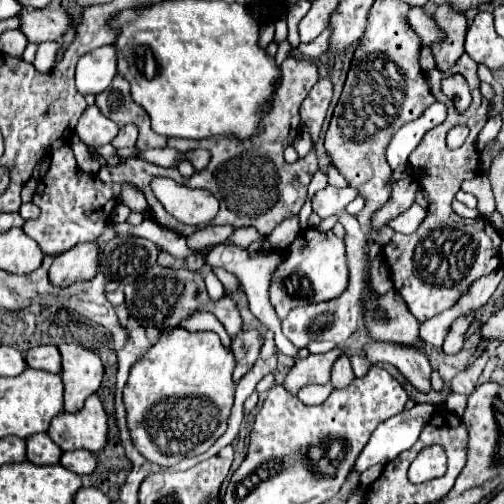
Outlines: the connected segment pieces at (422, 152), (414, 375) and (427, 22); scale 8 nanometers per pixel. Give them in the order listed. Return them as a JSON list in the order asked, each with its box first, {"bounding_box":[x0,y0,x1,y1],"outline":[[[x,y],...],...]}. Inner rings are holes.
[{"bounding_box":[383,54,501,322],"outline":[[[463,54],[459,62],[453,66],[451,74],[461,74],[467,80],[473,96],[469,108],[465,112],[455,112],[455,106],[451,104],[451,100],[441,92],[441,80],[447,78],[447,74],[439,70],[427,72],[431,92],[439,102],[447,104],[449,116],[441,126],[429,130],[427,136],[421,140],[421,144],[409,156],[413,174],[417,176],[425,192],[425,200],[429,202],[427,218],[413,234],[393,234],[389,244],[383,246],[383,260],[391,272],[393,288],[405,298],[409,312],[419,322],[425,322],[437,316],[439,312],[453,308],[477,278],[487,276],[501,266],[501,248],[499,248],[501,234],[495,232],[489,220],[487,222],[463,220],[451,210],[451,200],[461,188],[461,182],[467,178],[475,178],[479,172],[479,160],[477,160],[479,154],[475,150],[475,138],[485,126],[487,110],[489,110],[489,100],[485,100],[479,92],[479,76],[477,76],[475,60]],[[457,124],[469,126],[469,138],[459,150],[449,150],[445,144],[445,136]]]},{"bounding_box":[365,342,431,394],"outline":[[[373,342],[365,346],[367,360],[371,364],[387,362],[393,364],[415,390],[427,394],[431,392],[431,364],[425,354],[425,346],[399,346],[389,342]]]},{"bounding_box":[405,6,445,46],"outline":[[[409,6],[405,20],[413,28],[413,32],[421,38],[423,46],[433,46],[433,44],[445,40],[445,32],[435,24],[433,16],[427,14],[421,6]]]}]

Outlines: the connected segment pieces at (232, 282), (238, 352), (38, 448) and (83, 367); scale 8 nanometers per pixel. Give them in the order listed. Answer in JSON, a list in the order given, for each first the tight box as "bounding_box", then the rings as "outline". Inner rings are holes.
[{"bounding_box":[213,268,241,292],"outline":[[[213,268],[213,272],[215,272],[217,278],[223,282],[223,286],[225,286],[227,292],[235,292],[235,290],[241,286],[239,280],[237,280],[237,276],[233,276],[231,272],[227,272],[225,268]]]},{"bounding_box":[231,330,261,382],"outline":[[[239,330],[235,338],[231,338],[231,348],[237,358],[237,368],[233,372],[233,380],[237,382],[241,376],[245,376],[259,358],[261,350],[261,334],[259,330]]]},{"bounding_box":[27,434,63,466],"outline":[[[39,434],[39,436],[31,436],[31,440],[27,440],[27,460],[39,466],[47,466],[47,464],[59,464],[63,450],[49,440],[47,434]]]},{"bounding_box":[59,344,103,412],"outline":[[[75,344],[59,346],[63,358],[63,384],[65,384],[65,412],[83,408],[87,396],[95,394],[103,382],[103,362],[93,350]]]}]

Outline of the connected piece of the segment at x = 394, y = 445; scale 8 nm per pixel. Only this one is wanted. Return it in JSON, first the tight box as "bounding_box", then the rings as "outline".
{"bounding_box":[353,404,435,472],"outline":[[[415,404],[413,408],[403,410],[397,416],[391,416],[391,420],[379,424],[353,468],[363,472],[373,464],[387,464],[387,460],[395,460],[395,456],[409,450],[417,442],[423,424],[427,424],[433,410],[435,408],[431,404]]]}

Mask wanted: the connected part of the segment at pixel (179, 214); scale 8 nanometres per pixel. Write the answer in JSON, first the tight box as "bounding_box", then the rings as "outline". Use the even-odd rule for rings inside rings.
{"bounding_box":[151,177,219,224],"outline":[[[163,177],[153,178],[151,186],[165,210],[183,224],[207,224],[215,218],[219,210],[219,202],[207,190],[185,188]]]}

